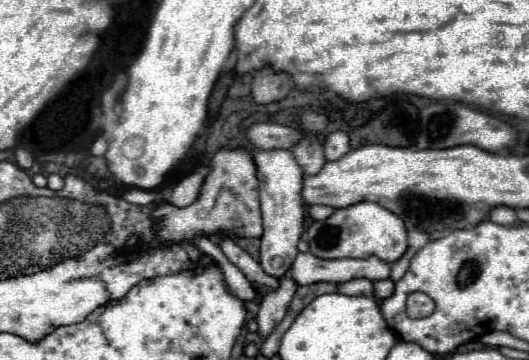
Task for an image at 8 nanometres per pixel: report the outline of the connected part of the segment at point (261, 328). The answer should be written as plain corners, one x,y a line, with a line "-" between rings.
282,277
280,279
280,287
274,293
264,295
264,299
260,303
260,311
256,315
258,335
262,339
266,339
272,333
274,325
278,325
284,319
286,309
290,305
290,299
292,299
292,295
294,295
296,289
298,289
298,285
292,279

